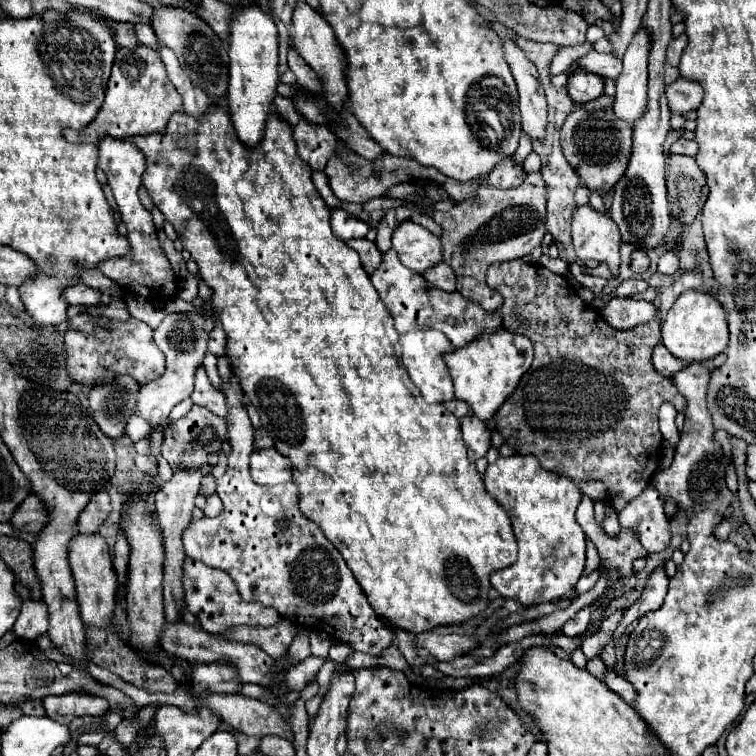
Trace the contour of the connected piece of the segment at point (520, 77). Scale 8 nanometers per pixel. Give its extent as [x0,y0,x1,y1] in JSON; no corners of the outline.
[499,33,547,143]

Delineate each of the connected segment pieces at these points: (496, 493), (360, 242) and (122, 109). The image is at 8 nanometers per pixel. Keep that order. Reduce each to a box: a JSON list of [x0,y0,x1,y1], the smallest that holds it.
[[483,455,585,607],[347,239,381,275],[65,45,181,143]]

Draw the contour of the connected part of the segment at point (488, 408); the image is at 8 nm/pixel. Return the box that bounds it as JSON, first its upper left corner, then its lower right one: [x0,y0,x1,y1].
[445,327,533,421]

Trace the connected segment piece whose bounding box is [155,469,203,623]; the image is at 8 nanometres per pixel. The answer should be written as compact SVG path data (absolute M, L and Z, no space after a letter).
M181 469L181 471L175 471L173 477L169 481L165 481L157 493L155 493L155 513L157 513L157 519L161 523L161 529L163 529L163 545L165 545L165 579L163 579L163 597L165 597L165 619L169 623L175 623L181 619L181 607L183 607L183 587L181 587L181 581L183 581L183 559L185 559L185 551L183 551L183 541L181 541L181 535L183 535L183 529L191 523L191 513L195 509L195 497L199 493L199 483L201 483L201 469Z

